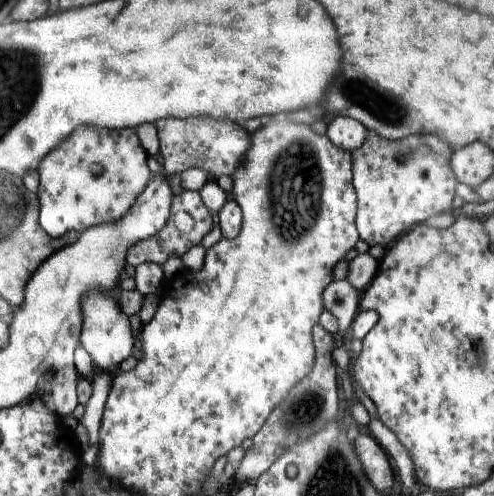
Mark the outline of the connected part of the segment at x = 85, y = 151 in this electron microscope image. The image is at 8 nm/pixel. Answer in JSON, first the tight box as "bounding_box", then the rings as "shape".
{"bounding_box":[39,129,150,237],"shape":[[[79,129],[46,158],[39,170],[42,227],[59,237],[73,229],[84,232],[103,223],[122,221],[150,185],[149,157],[136,129]]]}

